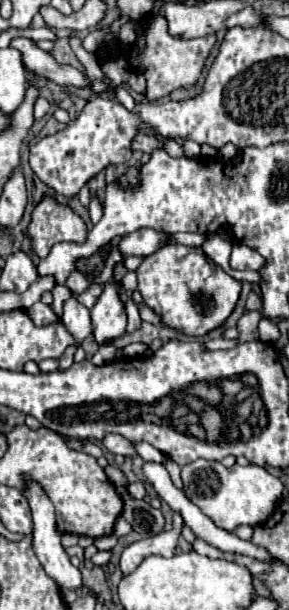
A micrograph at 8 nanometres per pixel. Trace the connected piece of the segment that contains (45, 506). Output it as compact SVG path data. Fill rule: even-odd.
M24 476L24 490L22 494L26 496L28 500L28 506L30 506L30 512L32 512L32 524L34 524L34 552L42 564L42 568L46 570L46 574L50 578L54 578L58 582L58 586L62 590L72 590L72 588L80 588L82 586L82 576L80 576L80 570L76 566L72 566L68 554L64 552L62 544L60 544L60 532L56 528L56 514L54 514L54 504L50 502L50 498L46 496L44 488L34 482L32 478Z

